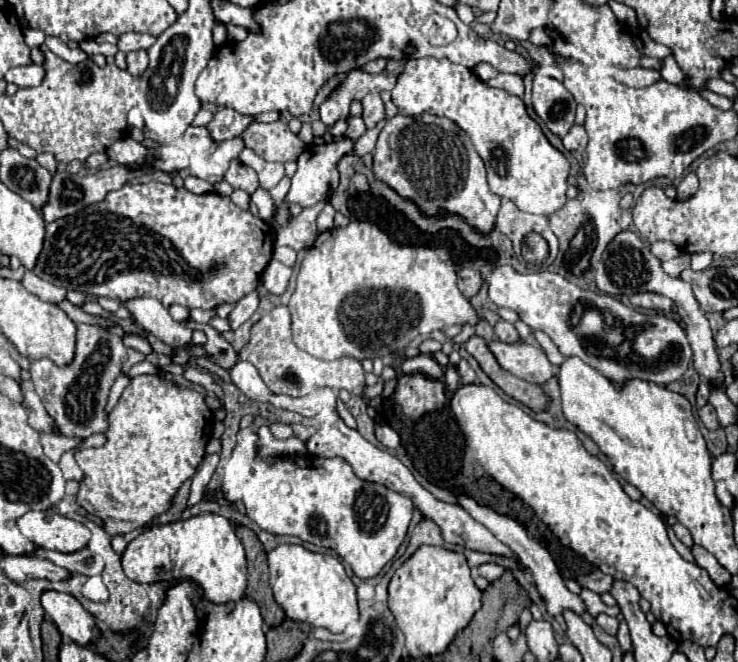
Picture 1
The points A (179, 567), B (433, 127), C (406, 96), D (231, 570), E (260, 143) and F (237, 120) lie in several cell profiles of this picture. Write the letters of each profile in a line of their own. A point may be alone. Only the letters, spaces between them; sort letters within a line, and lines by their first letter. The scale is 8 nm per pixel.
A D
B
C
E
F

